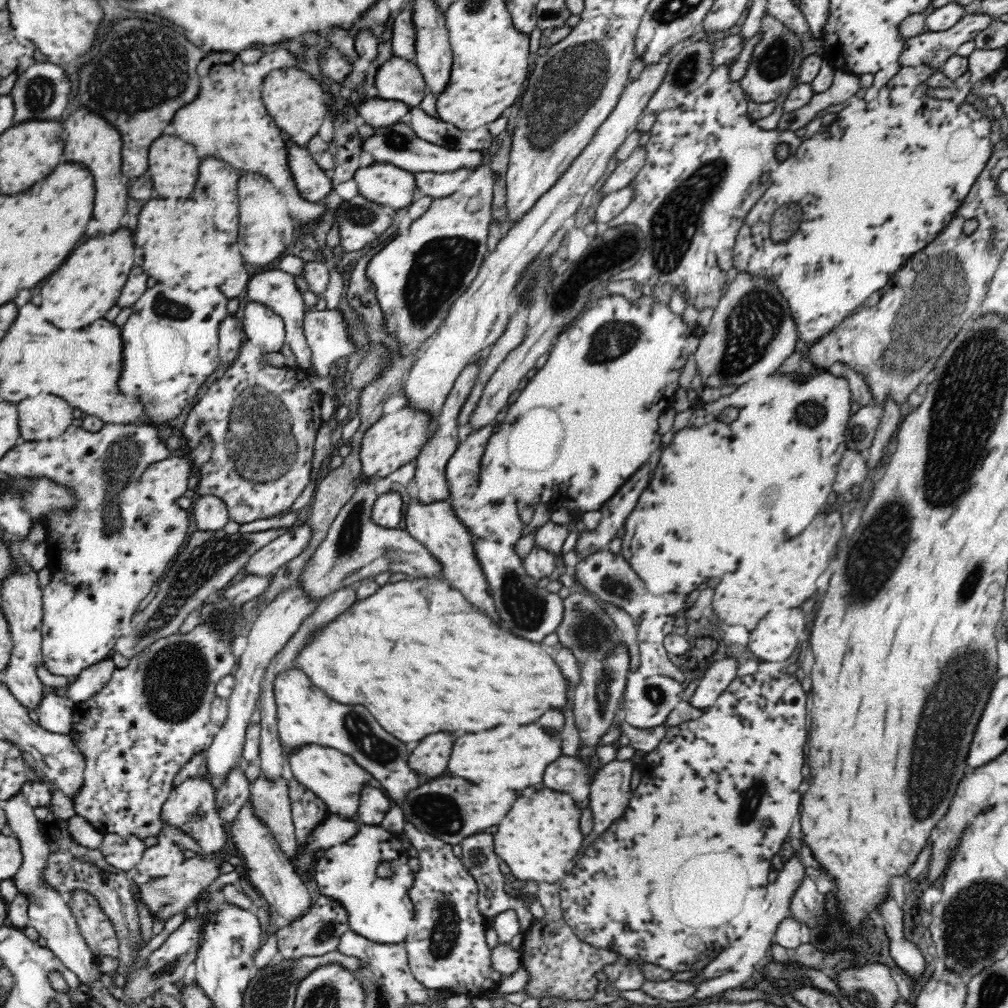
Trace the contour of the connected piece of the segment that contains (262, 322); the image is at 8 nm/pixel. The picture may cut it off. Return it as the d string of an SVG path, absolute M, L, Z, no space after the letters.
M246 302L242 327L248 340L264 352L281 352L285 342L284 321L264 304Z

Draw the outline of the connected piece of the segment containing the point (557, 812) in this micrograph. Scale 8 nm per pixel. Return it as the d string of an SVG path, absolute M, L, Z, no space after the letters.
M542 788L530 796L520 796L494 836L494 853L510 866L518 885L528 880L554 884L574 868L574 856L582 848L580 812L566 793Z

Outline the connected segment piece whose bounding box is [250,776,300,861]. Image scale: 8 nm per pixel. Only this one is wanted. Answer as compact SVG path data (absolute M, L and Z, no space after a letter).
M261 776L250 785L250 790L250 801L255 815L270 827L284 855L293 861L297 858L300 848L290 816L289 787L286 780L267 782Z

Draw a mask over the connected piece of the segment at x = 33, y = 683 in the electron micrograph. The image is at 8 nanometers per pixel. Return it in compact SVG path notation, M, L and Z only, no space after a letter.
M22 658L10 659L8 668L1 676L8 691L29 711L36 712L40 701L44 700L43 684L36 669Z

